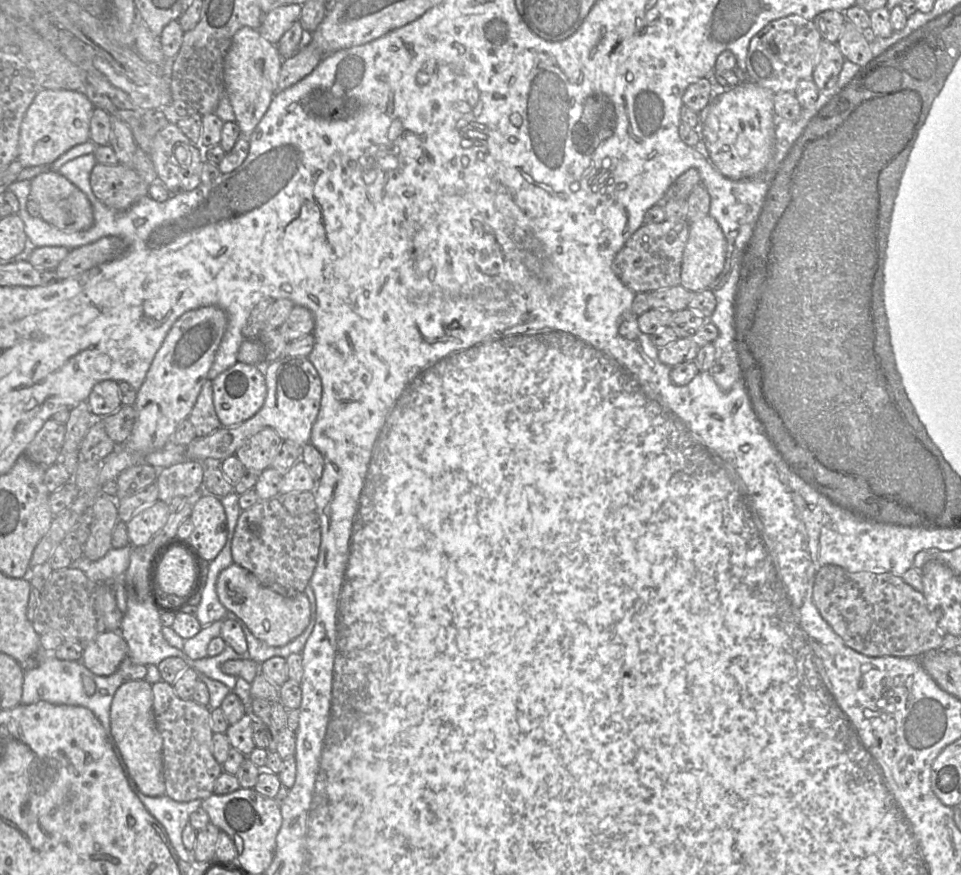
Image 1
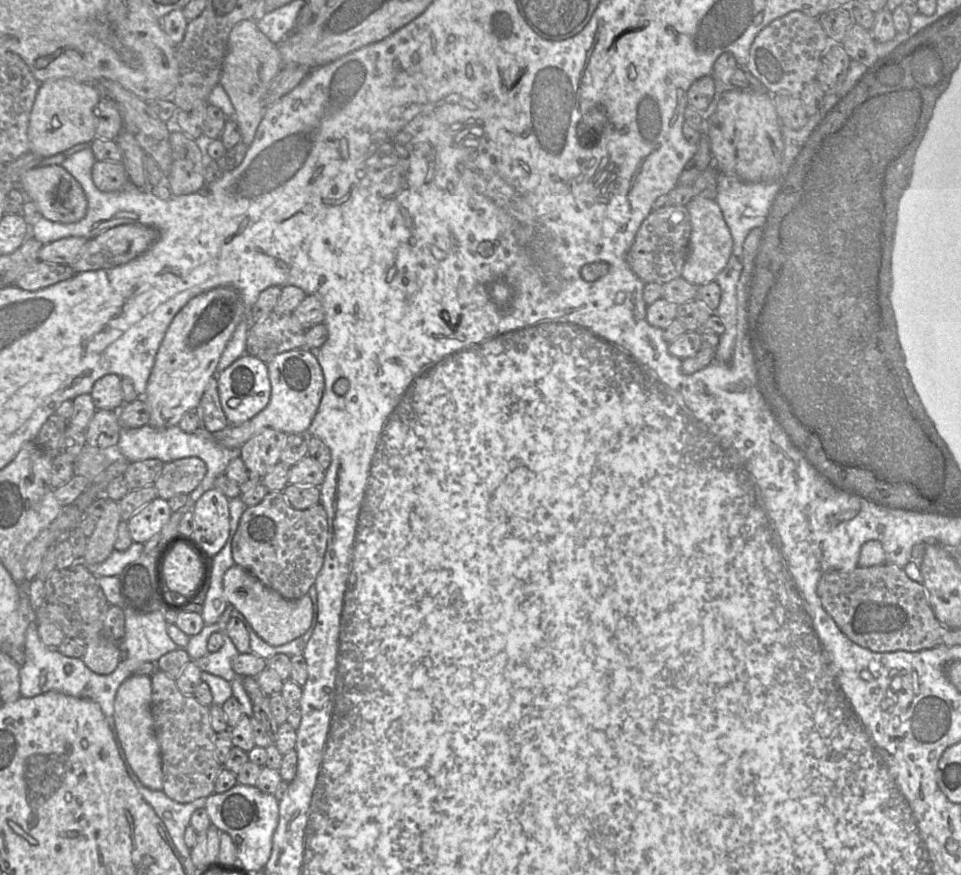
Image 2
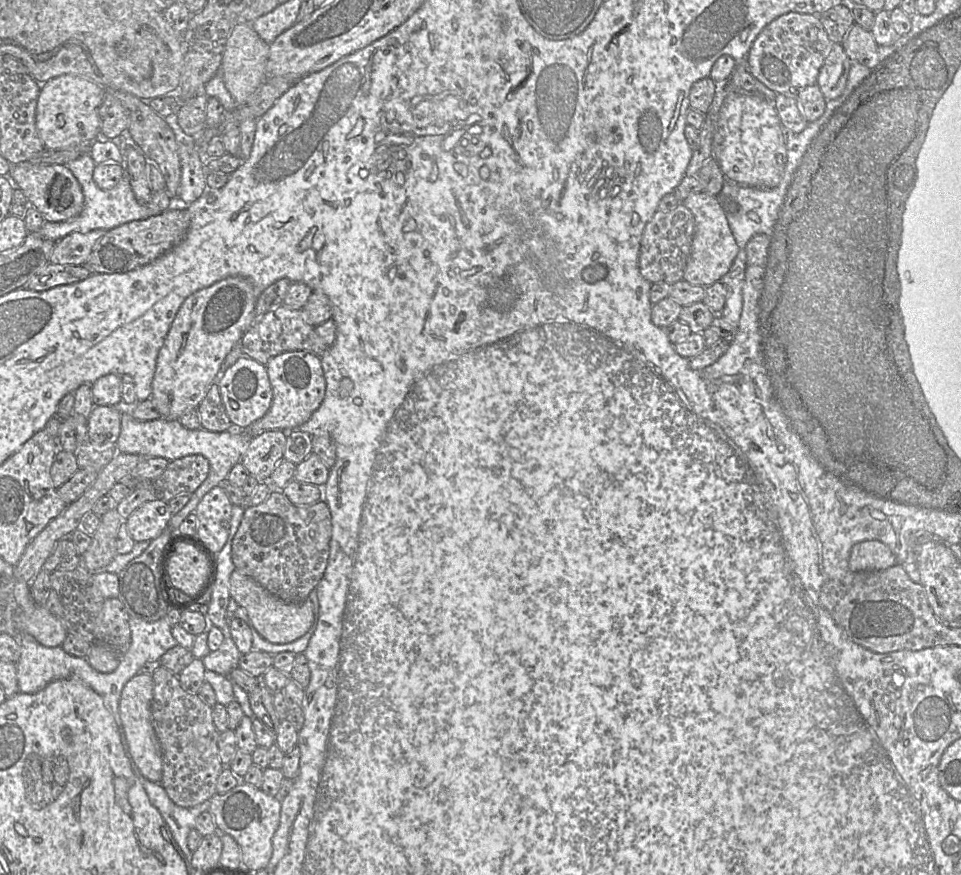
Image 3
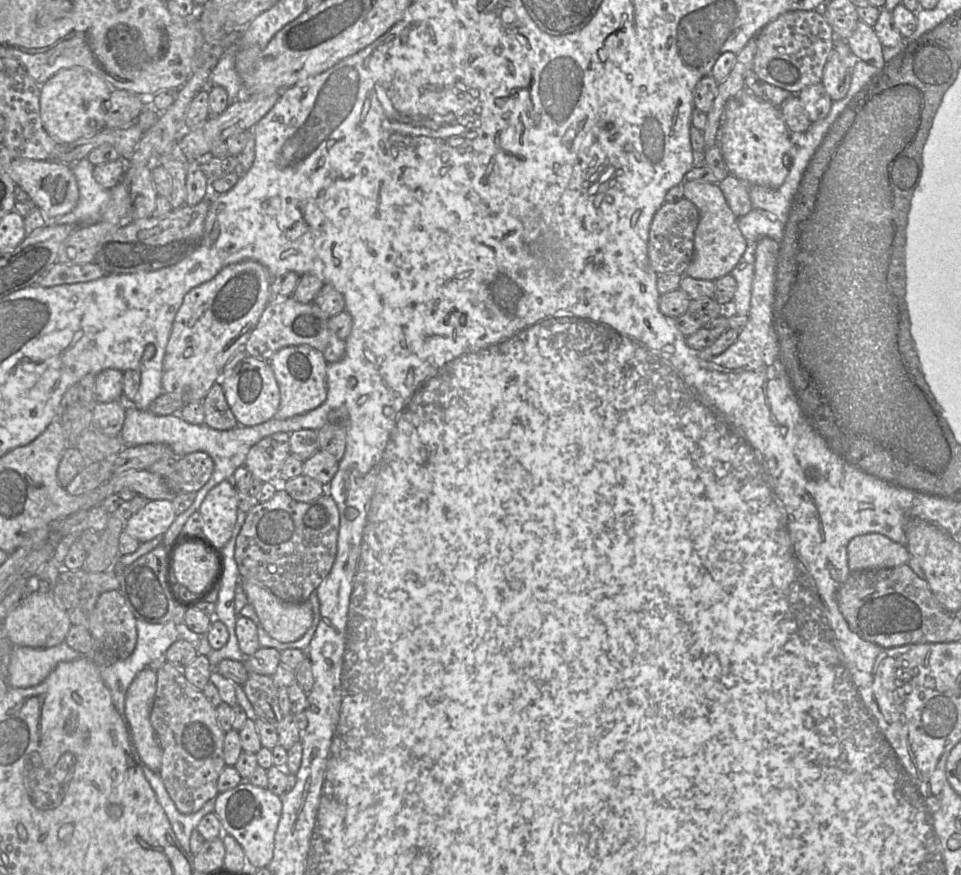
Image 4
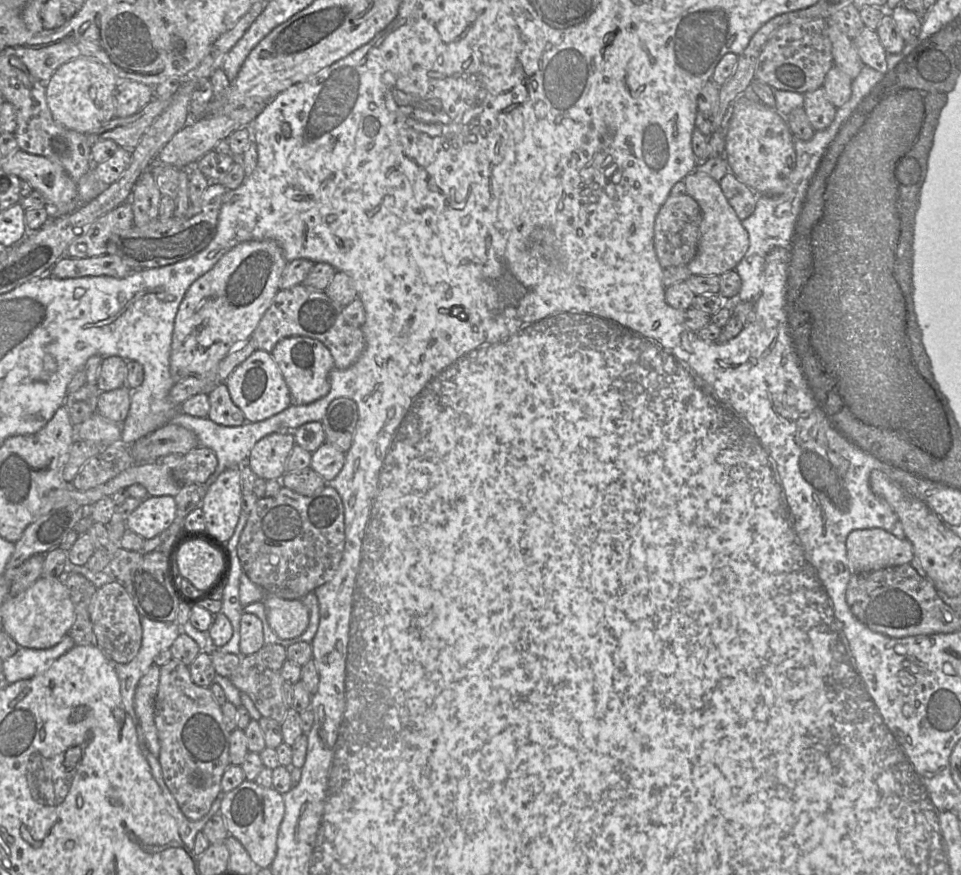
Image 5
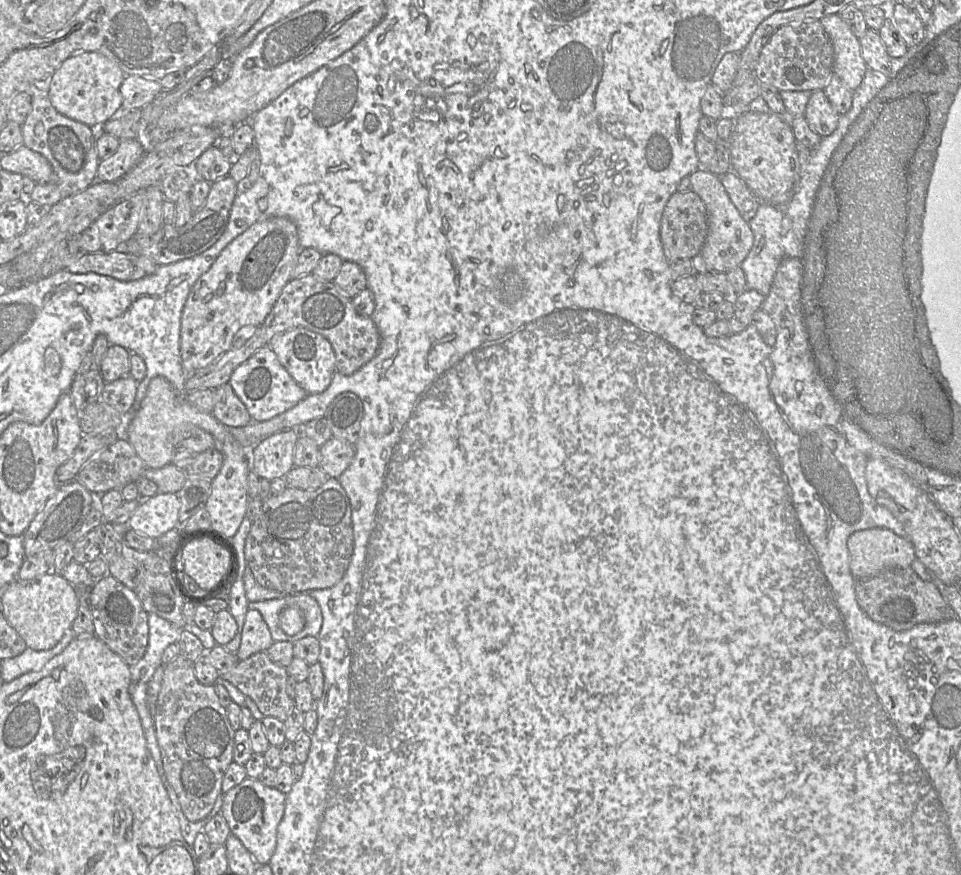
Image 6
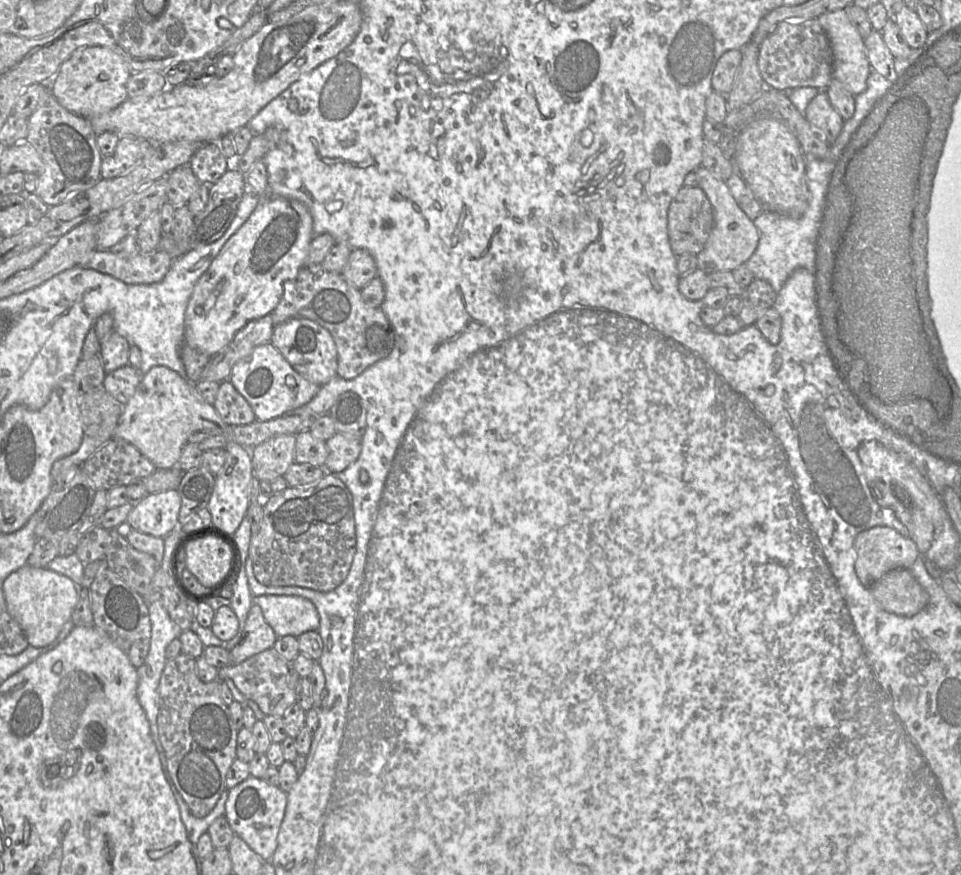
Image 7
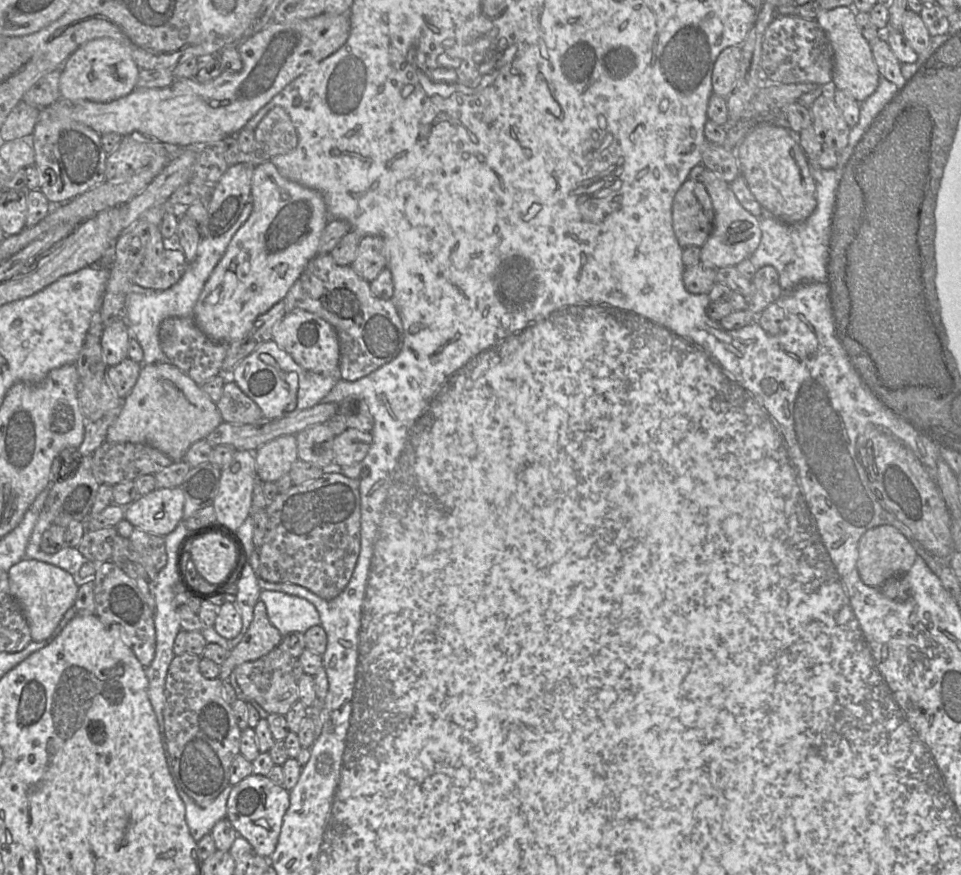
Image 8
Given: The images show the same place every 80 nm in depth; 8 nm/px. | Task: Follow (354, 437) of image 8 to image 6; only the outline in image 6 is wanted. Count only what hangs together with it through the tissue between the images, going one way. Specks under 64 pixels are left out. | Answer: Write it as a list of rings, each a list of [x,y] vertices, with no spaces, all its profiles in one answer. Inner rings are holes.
[[[332,437],[320,447],[319,467],[329,478],[340,478],[355,456],[355,447]]]

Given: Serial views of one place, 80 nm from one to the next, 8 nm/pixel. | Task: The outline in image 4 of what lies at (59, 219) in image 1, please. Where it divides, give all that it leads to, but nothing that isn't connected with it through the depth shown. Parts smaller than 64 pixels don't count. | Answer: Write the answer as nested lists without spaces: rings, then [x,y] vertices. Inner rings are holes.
[[[14,158],[4,173],[27,192],[49,221],[71,212],[78,203],[79,189],[71,165],[56,160]]]

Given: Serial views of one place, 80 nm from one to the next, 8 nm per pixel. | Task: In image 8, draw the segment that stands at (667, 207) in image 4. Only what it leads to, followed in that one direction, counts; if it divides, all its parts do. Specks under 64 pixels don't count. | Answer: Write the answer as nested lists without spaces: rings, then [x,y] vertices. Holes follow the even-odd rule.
[[[686,179],[672,201],[672,226],[679,245],[702,247],[714,227],[711,198],[701,181]]]

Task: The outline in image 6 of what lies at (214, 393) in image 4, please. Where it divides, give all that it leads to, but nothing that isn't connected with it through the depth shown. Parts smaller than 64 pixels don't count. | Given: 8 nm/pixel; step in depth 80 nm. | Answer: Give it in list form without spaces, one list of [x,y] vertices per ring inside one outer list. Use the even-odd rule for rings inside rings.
[[[229,383],[215,389],[215,395],[212,415],[222,424],[229,428],[240,428],[252,422],[247,408]]]

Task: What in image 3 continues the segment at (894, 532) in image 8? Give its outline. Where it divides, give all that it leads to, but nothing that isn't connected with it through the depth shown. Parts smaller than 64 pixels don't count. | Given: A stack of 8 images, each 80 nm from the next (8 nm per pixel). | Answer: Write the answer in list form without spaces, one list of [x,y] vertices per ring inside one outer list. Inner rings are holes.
[[[864,540],[853,545],[849,571],[883,570],[897,563],[891,549],[879,540]]]

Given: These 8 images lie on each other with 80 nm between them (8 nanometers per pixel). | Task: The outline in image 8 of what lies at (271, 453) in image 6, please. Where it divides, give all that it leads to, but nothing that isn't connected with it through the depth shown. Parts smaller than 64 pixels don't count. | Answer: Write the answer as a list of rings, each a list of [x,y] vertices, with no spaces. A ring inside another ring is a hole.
[[[296,435],[276,438],[254,451],[256,472],[260,482],[276,482],[289,474],[298,460]]]

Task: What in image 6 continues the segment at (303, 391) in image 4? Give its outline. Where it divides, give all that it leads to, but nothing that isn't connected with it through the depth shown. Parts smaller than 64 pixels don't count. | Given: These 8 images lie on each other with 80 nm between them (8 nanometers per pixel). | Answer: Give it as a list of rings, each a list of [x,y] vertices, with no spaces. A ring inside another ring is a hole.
[[[295,328],[276,334],[269,342],[279,362],[308,395],[324,392],[336,372],[336,356],[331,343],[321,334]]]

